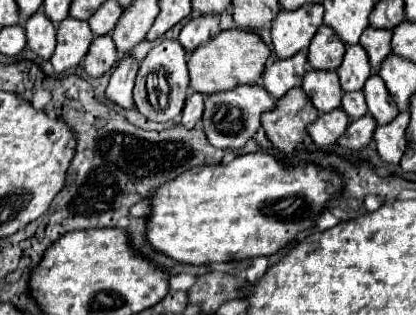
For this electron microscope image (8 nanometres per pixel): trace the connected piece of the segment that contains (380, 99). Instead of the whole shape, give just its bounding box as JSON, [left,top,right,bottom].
[363,75,399,125]

